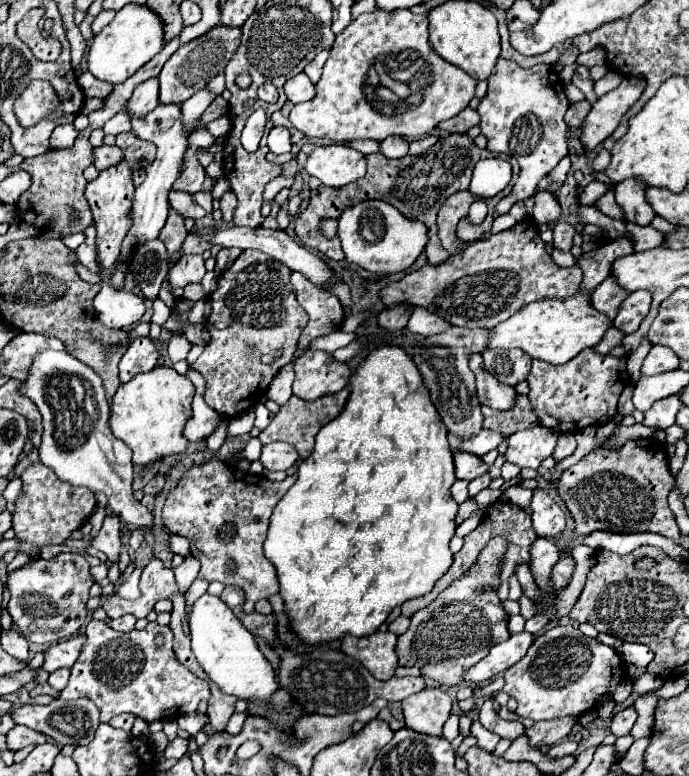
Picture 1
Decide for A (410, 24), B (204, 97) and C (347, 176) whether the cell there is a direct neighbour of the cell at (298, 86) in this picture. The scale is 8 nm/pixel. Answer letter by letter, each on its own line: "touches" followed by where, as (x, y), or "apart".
A: touches (310, 98)
B: apart
C: apart

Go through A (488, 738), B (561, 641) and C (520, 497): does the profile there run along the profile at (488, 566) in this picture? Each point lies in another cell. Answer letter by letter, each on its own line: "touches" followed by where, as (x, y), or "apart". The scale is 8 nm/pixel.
A: apart
B: apart
C: apart

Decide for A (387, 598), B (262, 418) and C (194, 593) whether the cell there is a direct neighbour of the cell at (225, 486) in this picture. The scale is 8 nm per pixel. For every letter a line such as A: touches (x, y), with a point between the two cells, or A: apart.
A: touches (267, 533)
B: apart
C: touches (203, 578)

